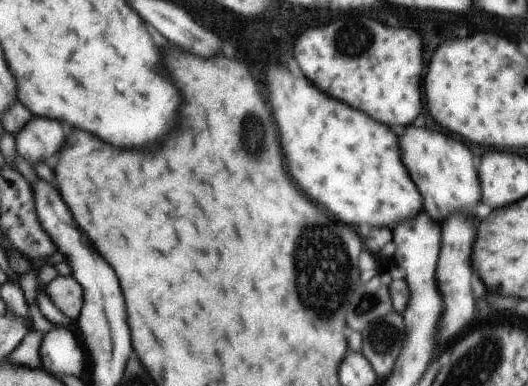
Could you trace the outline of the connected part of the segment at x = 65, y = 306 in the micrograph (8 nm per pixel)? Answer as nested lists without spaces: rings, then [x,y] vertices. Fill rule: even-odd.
[[[61,275],[47,285],[47,295],[50,300],[53,300],[55,307],[76,323],[81,316],[83,306],[85,306],[83,286],[73,276],[65,278]]]

